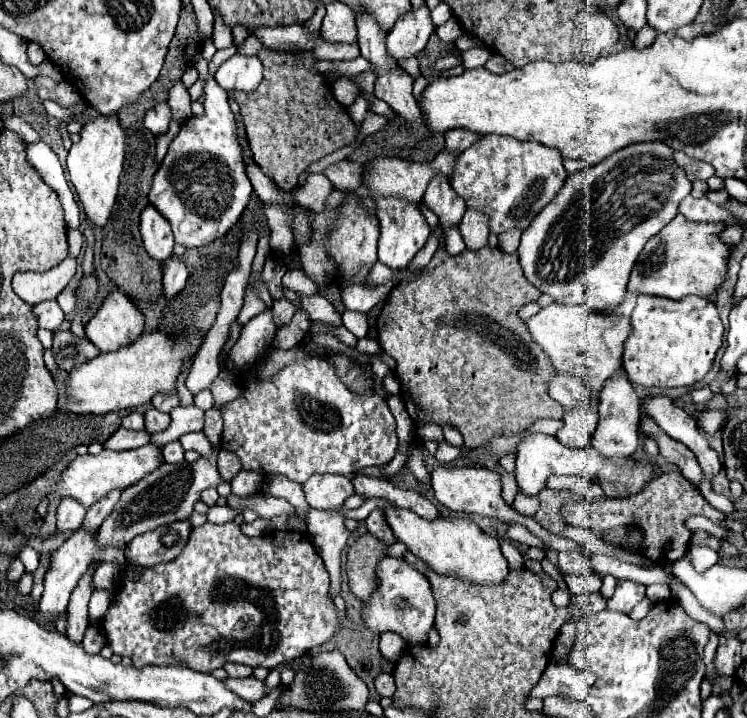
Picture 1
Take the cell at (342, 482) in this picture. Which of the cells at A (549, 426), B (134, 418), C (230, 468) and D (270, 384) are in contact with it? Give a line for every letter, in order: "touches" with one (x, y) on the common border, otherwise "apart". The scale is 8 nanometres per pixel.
A: apart
B: apart
C: apart
D: touches (324, 473)

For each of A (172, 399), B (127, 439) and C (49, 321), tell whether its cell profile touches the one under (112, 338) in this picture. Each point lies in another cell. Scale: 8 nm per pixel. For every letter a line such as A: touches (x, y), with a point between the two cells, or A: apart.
A: apart
B: apart
C: apart

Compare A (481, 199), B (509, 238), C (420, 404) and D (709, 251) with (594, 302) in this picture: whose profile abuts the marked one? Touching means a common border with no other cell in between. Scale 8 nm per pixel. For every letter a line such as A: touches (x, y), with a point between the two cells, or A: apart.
A: touches (547, 203)
B: touches (519, 242)
C: touches (525, 275)
D: touches (643, 248)

